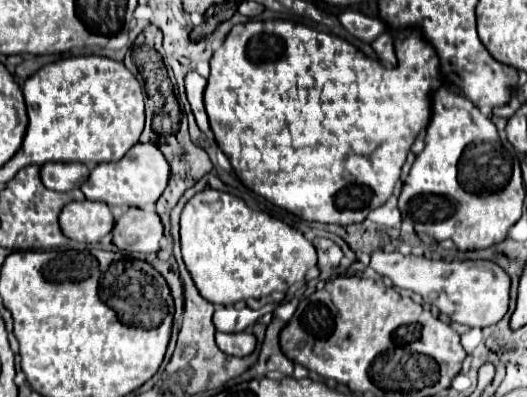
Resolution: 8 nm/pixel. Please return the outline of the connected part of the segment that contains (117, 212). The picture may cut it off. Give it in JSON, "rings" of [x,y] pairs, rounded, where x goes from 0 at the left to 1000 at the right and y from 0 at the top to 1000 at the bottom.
{"rings":[[[258,360],[228,406],[194,411],[171,431],[171,446],[159,456],[152,481],[171,506],[194,506],[209,516],[209,537],[224,554],[243,521],[262,521],[277,537],[296,537],[294,516],[307,481],[315,476],[323,446],[323,421],[300,370],[285,360]]]}

